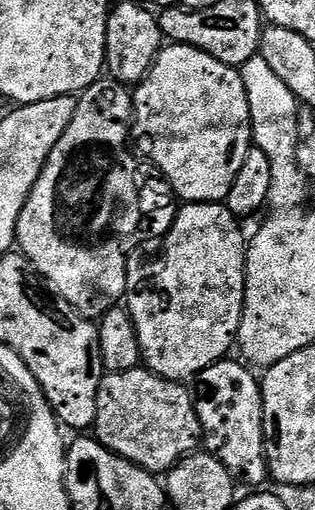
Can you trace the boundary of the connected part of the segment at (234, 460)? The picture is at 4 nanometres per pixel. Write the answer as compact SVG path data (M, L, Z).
M225 357L202 369L194 380L192 400L200 422L203 450L222 461L237 484L245 483L248 489L256 489L263 479L269 478L268 462L264 456L261 380L257 376L255 379L251 375L253 372L240 363L235 363L232 357Z

